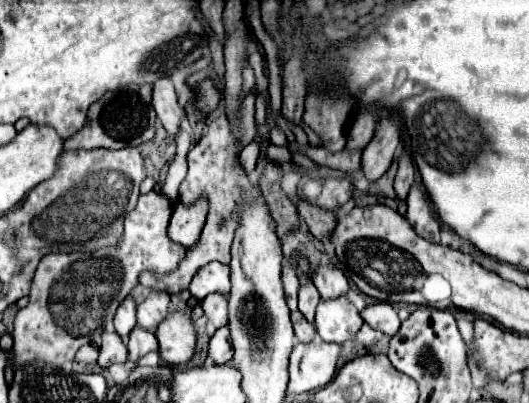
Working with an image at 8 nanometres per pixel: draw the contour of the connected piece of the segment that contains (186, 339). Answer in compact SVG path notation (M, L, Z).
M190 311L170 313L164 325L158 325L154 335L160 343L160 357L168 365L182 365L192 359L196 347L196 329L190 319Z

